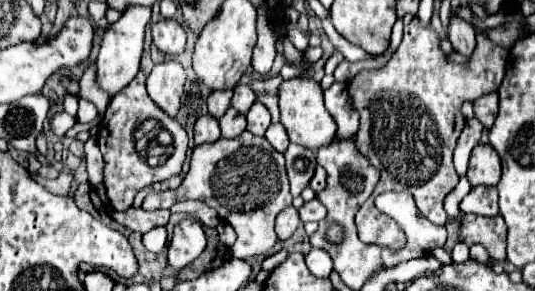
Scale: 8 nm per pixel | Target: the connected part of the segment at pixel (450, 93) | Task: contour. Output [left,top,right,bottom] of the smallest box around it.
[349,18,509,248]

